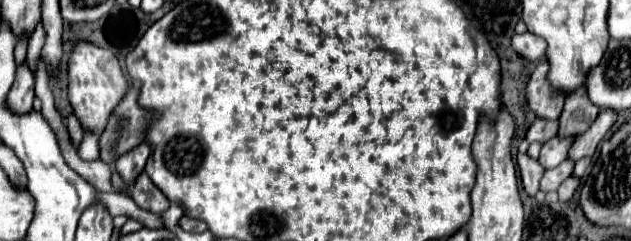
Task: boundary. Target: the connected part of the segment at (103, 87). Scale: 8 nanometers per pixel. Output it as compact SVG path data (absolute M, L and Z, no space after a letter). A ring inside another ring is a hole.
M78 41L74 45L68 59L68 99L76 117L82 121L84 129L90 129L96 135L100 135L100 131L104 131L108 115L112 113L116 103L120 103L126 89L128 85L114 53L96 47L94 43L88 41Z

